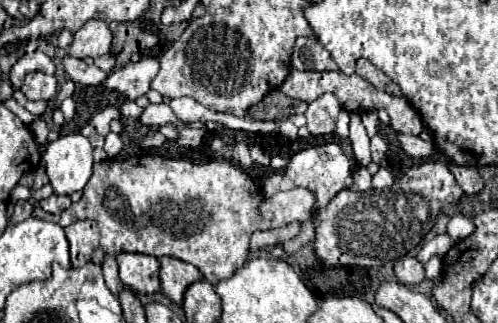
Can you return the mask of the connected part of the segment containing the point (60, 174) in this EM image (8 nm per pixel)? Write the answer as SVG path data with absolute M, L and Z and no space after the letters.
M82 133L62 135L50 141L42 157L56 195L82 191L92 177L92 145Z

